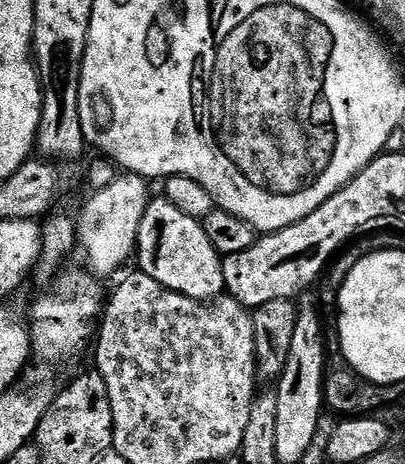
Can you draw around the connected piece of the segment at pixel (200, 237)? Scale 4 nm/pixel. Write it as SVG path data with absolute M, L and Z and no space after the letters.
M166 199L159 200L149 200L136 232L134 261L140 264L137 265L139 272L150 275L150 279L162 283L167 289L193 297L196 301L207 302L209 299L219 298L224 284L222 257L212 246L210 239L206 239L203 224L197 218L186 215L178 207L174 207L174 203L170 203Z

